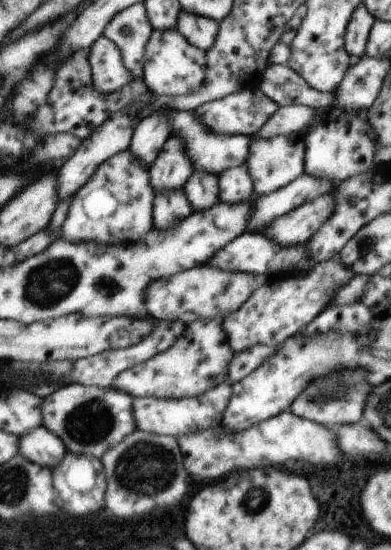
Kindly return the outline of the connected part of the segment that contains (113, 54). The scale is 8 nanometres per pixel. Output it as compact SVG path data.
M103 34L89 48L87 56L97 92L109 94L133 80L131 72L121 64L119 49Z

